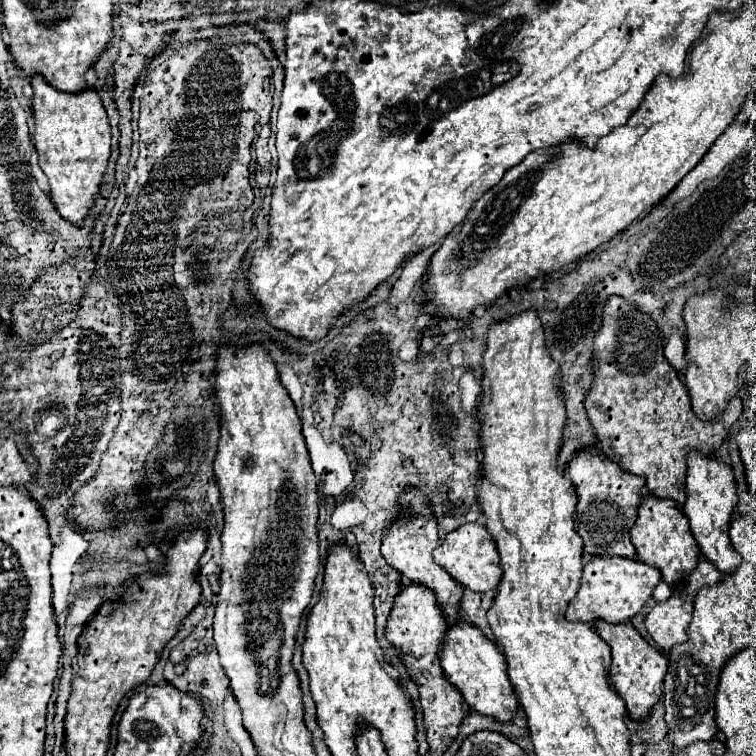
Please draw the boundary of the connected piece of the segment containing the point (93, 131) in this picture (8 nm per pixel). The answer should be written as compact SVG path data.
M43 77L31 79L33 87L33 119L35 119L35 149L39 165L49 179L51 197L63 219L83 227L89 209L93 207L107 171L111 155L111 125L97 91L87 89L77 95L53 89Z

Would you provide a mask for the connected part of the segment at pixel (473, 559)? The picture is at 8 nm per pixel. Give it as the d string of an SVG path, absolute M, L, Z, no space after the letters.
M467 523L465 527L459 527L457 531L453 531L453 535L447 535L445 541L433 551L433 557L441 567L449 571L449 575L457 583L461 583L471 591L493 591L497 589L503 575L495 541L487 533L487 529L479 523Z

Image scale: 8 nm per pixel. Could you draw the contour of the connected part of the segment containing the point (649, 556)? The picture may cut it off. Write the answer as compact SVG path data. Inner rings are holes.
M645 495L639 507L637 521L631 529L631 541L637 549L637 559L661 571L667 585L679 585L699 563L699 547L691 535L687 517L669 499L657 499L655 495Z

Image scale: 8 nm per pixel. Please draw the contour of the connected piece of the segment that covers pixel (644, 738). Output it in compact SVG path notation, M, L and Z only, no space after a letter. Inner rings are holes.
M659 701L653 707L651 715L639 723L635 723L627 717L625 723L627 723L627 729L631 731L631 741L633 743L661 743L667 735L663 713L665 713L665 709L663 709L663 703Z

